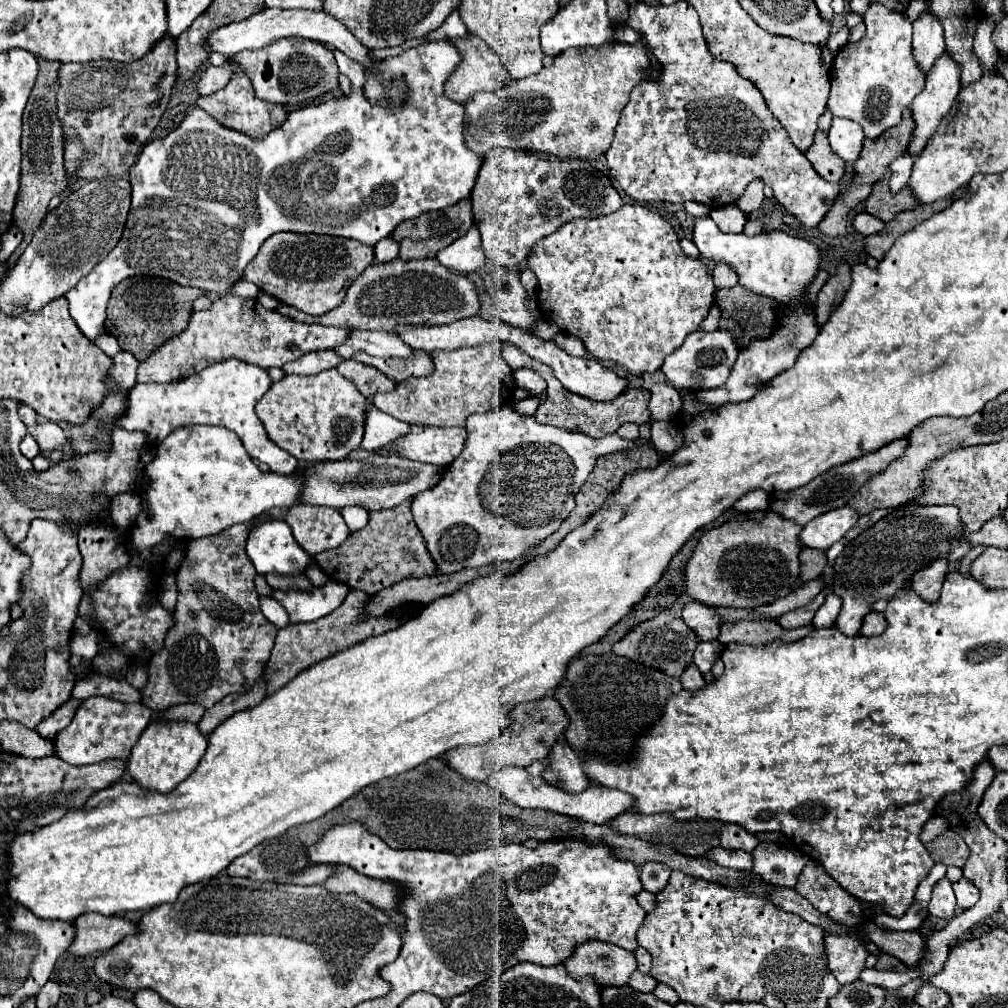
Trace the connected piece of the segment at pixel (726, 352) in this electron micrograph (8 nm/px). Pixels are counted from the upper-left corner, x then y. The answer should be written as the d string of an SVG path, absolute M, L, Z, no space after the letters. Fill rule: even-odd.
M715 330L715 332L693 332L685 338L681 348L665 358L661 370L667 376L667 380L675 388L687 388L687 390L707 390L707 388L719 388L727 382L733 364L737 360L739 348L729 334L729 330Z

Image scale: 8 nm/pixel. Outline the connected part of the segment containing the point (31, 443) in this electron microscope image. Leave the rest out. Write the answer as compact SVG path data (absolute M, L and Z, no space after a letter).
M27 434L23 440L21 440L21 454L29 460L33 460L37 454L41 454L41 448L39 444L35 442L35 438L31 434Z

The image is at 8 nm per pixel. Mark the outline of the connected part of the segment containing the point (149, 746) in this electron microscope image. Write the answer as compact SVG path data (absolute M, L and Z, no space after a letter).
M151 720L151 726L143 730L137 744L131 750L127 770L141 788L169 794L179 782L183 782L199 764L207 750L205 736L191 722L157 722Z

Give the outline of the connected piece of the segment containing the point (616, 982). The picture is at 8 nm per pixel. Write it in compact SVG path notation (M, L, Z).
M605 942L581 944L569 962L565 962L569 976L593 976L599 986L623 986L637 970L637 958L629 950Z

